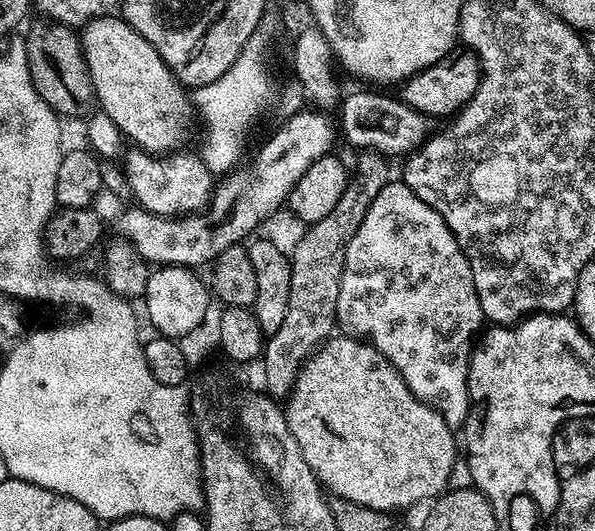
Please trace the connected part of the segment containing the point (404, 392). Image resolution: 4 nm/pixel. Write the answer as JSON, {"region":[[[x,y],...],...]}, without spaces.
{"region":[[[338,334],[326,341],[313,356],[303,365],[302,372],[298,375],[297,382],[294,383],[294,390],[288,397],[288,403],[285,405],[284,413],[287,420],[287,426],[299,443],[300,451],[304,454],[305,462],[318,476],[318,481],[327,493],[344,498],[348,502],[356,502],[360,506],[368,506],[372,510],[380,510],[391,514],[397,513],[397,508],[410,508],[413,504],[418,504],[421,500],[425,502],[433,501],[442,495],[451,487],[450,475],[454,472],[454,463],[460,460],[460,444],[454,441],[456,436],[455,429],[444,422],[442,413],[437,408],[430,408],[404,382],[404,378],[384,358],[384,354],[377,352],[369,342],[363,342],[349,334]]]}

